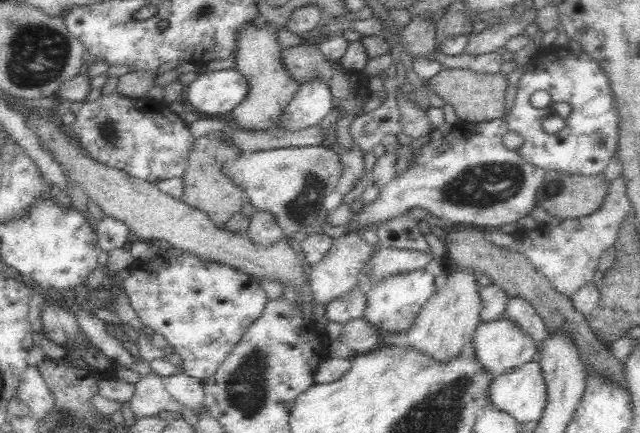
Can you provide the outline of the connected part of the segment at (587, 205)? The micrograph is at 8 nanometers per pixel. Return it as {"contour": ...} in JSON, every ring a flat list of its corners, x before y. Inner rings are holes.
{"contour":[[546,171,543,182,535,196,535,207,545,208,551,216,561,219,576,219,595,212,609,190,610,182,602,174,583,176,578,174]]}

